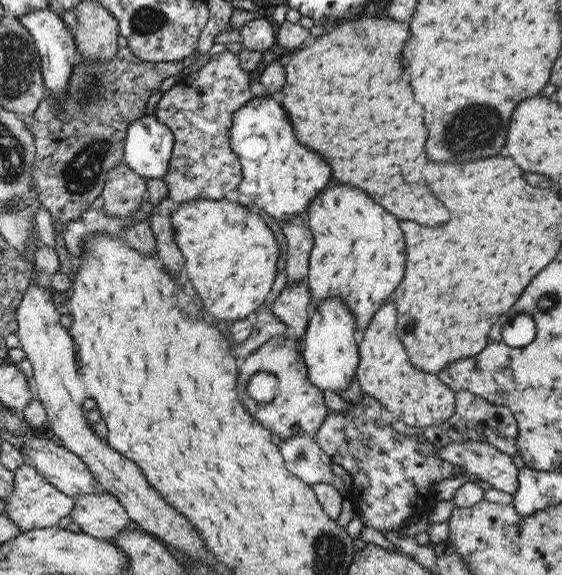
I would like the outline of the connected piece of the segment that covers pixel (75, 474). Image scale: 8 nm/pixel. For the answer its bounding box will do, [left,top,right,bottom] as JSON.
[18,436,99,498]

